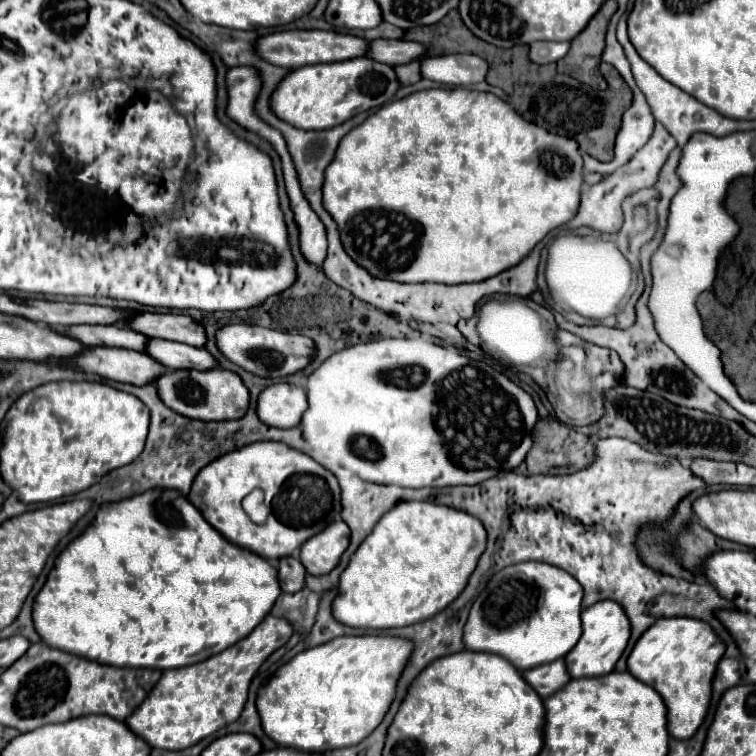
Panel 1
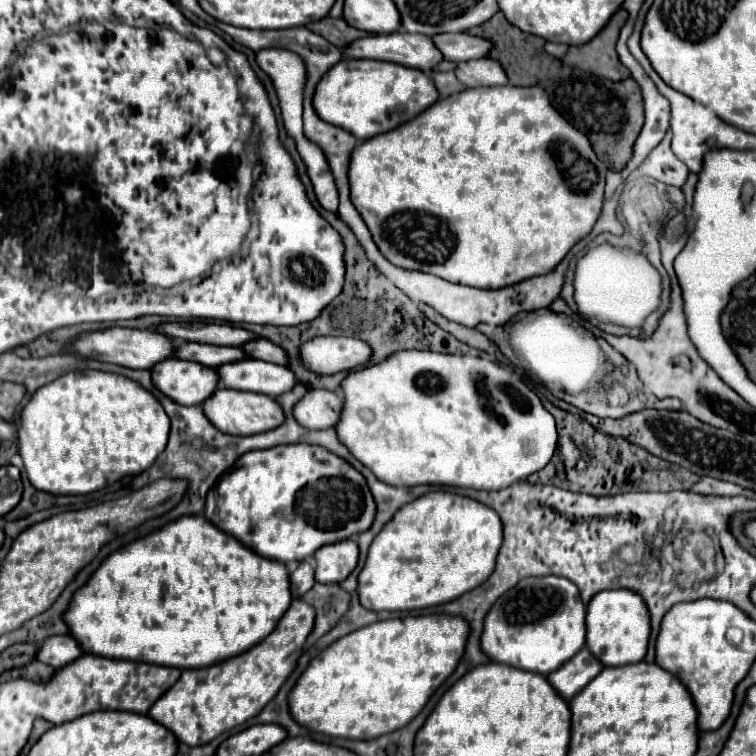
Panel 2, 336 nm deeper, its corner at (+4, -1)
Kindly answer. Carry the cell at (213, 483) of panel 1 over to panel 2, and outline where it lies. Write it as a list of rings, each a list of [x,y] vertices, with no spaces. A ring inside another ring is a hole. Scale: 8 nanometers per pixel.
[[[286,444],[268,450],[252,450],[240,456],[208,492],[204,516],[260,556],[278,562],[302,562],[304,558],[314,556],[314,552],[326,544],[356,538],[368,530],[376,516],[376,502],[364,476],[344,458],[322,446]]]

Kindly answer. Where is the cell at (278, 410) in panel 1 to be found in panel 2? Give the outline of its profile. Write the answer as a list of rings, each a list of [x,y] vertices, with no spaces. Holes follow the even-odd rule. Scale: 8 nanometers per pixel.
[[[308,390],[308,394],[296,404],[296,420],[310,430],[334,428],[342,414],[342,398],[330,390]]]

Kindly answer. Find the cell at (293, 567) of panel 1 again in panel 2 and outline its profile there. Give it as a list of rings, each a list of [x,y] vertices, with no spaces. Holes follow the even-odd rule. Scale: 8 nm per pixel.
[[[300,562],[298,568],[290,574],[290,582],[292,582],[292,596],[302,598],[316,584],[314,566],[310,562]]]

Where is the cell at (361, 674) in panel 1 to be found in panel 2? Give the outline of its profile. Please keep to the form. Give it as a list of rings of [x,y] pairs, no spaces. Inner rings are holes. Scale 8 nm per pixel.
[[[450,614],[406,616],[364,626],[342,636],[310,662],[290,692],[290,712],[298,724],[328,736],[372,740],[398,730],[416,718],[440,684],[452,676],[464,654],[464,642],[468,642],[468,622]]]

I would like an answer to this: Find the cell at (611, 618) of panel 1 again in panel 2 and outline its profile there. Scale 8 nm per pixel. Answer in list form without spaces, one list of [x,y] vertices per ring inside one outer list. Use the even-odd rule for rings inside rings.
[[[620,588],[596,594],[588,604],[586,626],[586,646],[604,666],[624,666],[644,660],[650,638],[650,612],[646,602],[634,590]]]

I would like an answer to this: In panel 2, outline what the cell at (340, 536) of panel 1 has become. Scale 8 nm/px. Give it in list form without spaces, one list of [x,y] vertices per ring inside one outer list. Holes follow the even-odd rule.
[[[354,540],[322,546],[316,552],[316,580],[322,584],[340,584],[358,564],[358,546]]]

